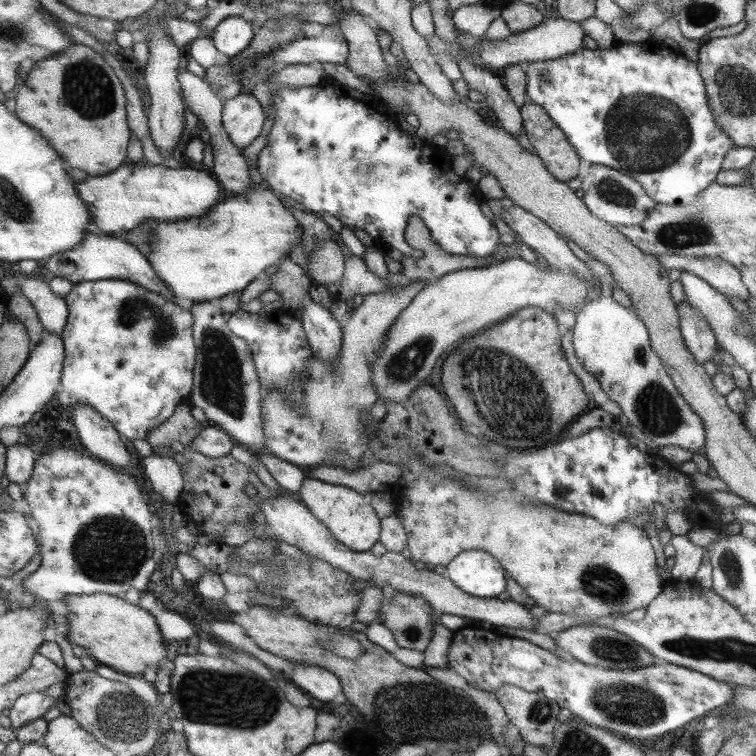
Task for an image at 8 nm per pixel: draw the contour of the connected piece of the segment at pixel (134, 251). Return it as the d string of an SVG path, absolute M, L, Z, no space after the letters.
M94 230L87 231L84 239L75 248L64 253L58 252L44 261L44 267L53 276L68 280L72 284L105 279L121 279L136 283L155 294L164 295L169 300L174 300L175 297L173 291L169 290L169 287L152 269L146 254L133 246L132 243L125 242L120 235L106 236Z

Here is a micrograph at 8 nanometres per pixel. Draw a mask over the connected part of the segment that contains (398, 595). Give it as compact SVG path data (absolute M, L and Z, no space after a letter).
M396 592L391 602L382 602L376 622L391 631L398 647L421 652L434 633L432 611L419 594Z

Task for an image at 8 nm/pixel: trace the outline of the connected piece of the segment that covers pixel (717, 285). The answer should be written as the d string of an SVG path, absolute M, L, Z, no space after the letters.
M655 254L654 257L665 270L675 268L690 272L729 299L739 298L744 301L750 295L737 270L720 258L687 258L676 254Z

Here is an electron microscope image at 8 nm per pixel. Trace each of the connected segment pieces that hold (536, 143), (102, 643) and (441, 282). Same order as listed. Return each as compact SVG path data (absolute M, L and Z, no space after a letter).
M533 102L523 104L519 109L527 144L535 149L534 154L548 171L563 182L577 176L580 157L547 111Z
M99 592L81 595L70 594L63 597L62 601L65 602L66 606L64 617L68 626L67 640L82 646L89 652L89 656L97 660L100 665L108 666L113 668L115 672L133 677L141 676L145 672L145 668L157 672L161 660L166 660L168 663L165 657L166 646L163 646L161 633L158 626L155 626L155 617L141 607L129 604L118 596Z
M517 258L502 259L492 264L479 267L456 270L444 274L435 282L426 284L420 292L412 298L412 301L404 306L404 309L393 320L391 329L384 338L383 349L379 350L379 356L372 358L371 381L375 386L378 398L387 403L401 403L417 390L433 370L437 358L441 358L451 346L455 346L461 338L465 338L469 332L475 334L481 332L481 328L496 324L497 320L504 320L511 316L511 312L523 307L537 307L544 311L552 312L553 306L559 304L570 312L573 305L581 305L584 296L588 293L588 282L578 278L576 274L570 274L565 270L554 270L551 266L547 269L537 267Z

